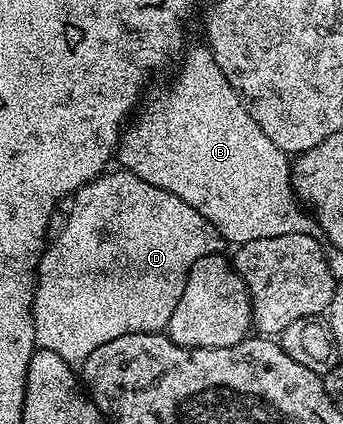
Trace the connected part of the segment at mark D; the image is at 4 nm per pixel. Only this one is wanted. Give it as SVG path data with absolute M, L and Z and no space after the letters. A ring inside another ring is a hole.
M110 168L93 178L90 182L85 182L83 186L73 195L72 203L74 207L70 210L70 215L66 218L66 223L62 226L62 231L58 235L53 235L52 241L43 249L42 258L38 261L38 283L34 286L34 344L39 350L56 352L64 364L75 368L81 368L100 348L100 344L108 344L108 340L117 340L119 336L129 334L157 334L165 331L166 326L172 320L172 312L176 310L176 300L184 296L184 284L188 280L188 272L196 260L203 258L211 251L218 252L223 249L224 239L216 233L214 226L192 204L184 204L180 196L172 196L172 192L164 192L164 188L156 188L156 184L148 184L148 180L140 180L132 172L121 168Z

